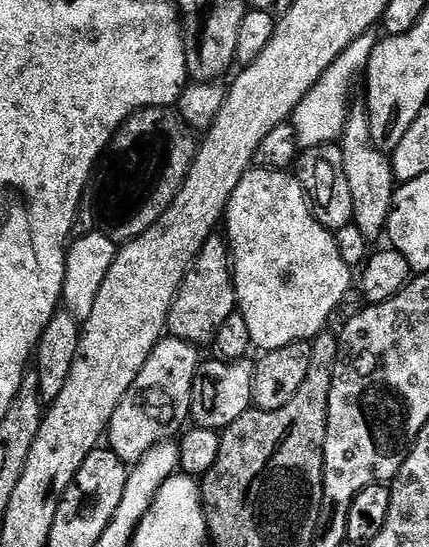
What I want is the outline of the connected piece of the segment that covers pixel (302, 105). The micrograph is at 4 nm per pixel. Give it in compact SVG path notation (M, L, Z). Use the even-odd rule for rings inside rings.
M372 33L363 34L350 44L334 63L322 74L322 78L314 84L309 92L299 101L291 117L291 125L297 133L297 145L301 148L310 146L327 146L336 143L345 132L345 125L349 122L351 107L349 107L349 93L353 90L353 81L362 77L363 71L369 64L371 52L376 48L378 39Z

